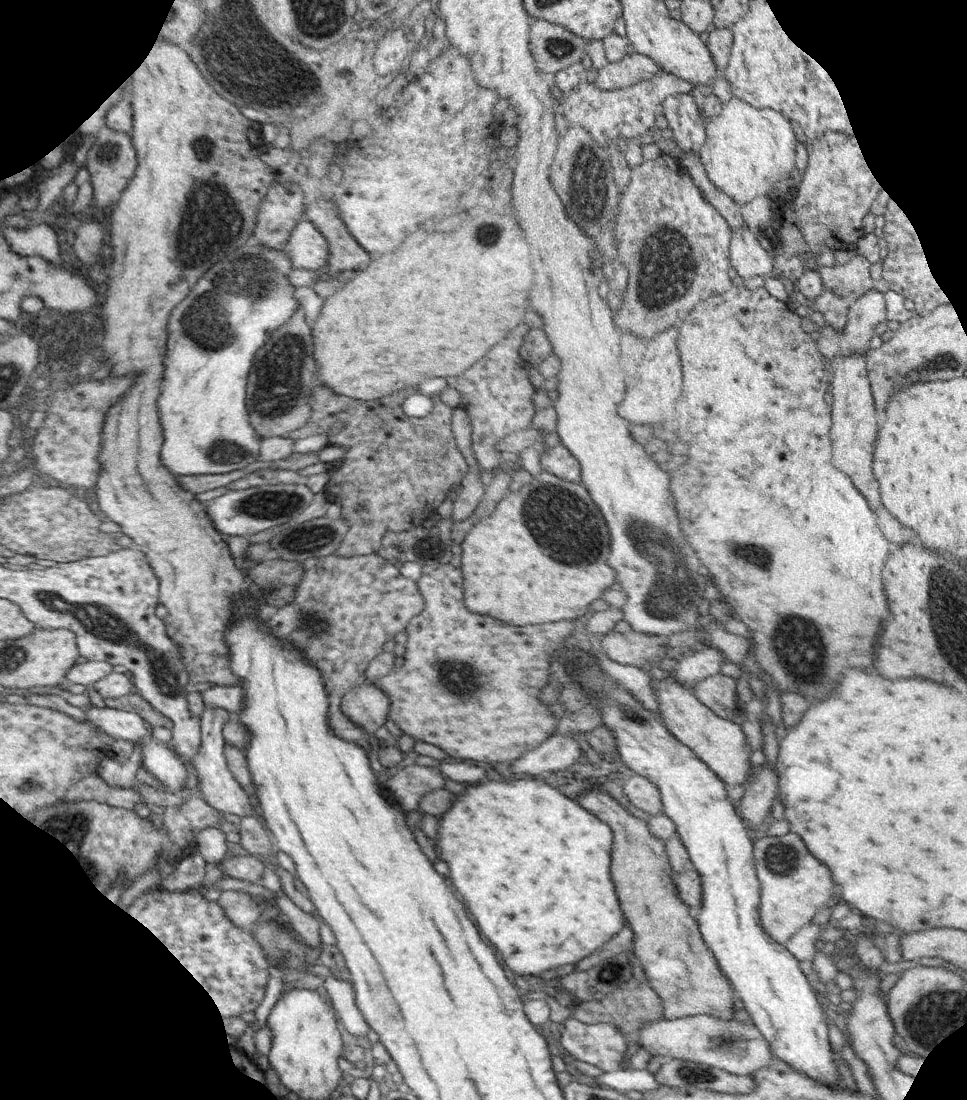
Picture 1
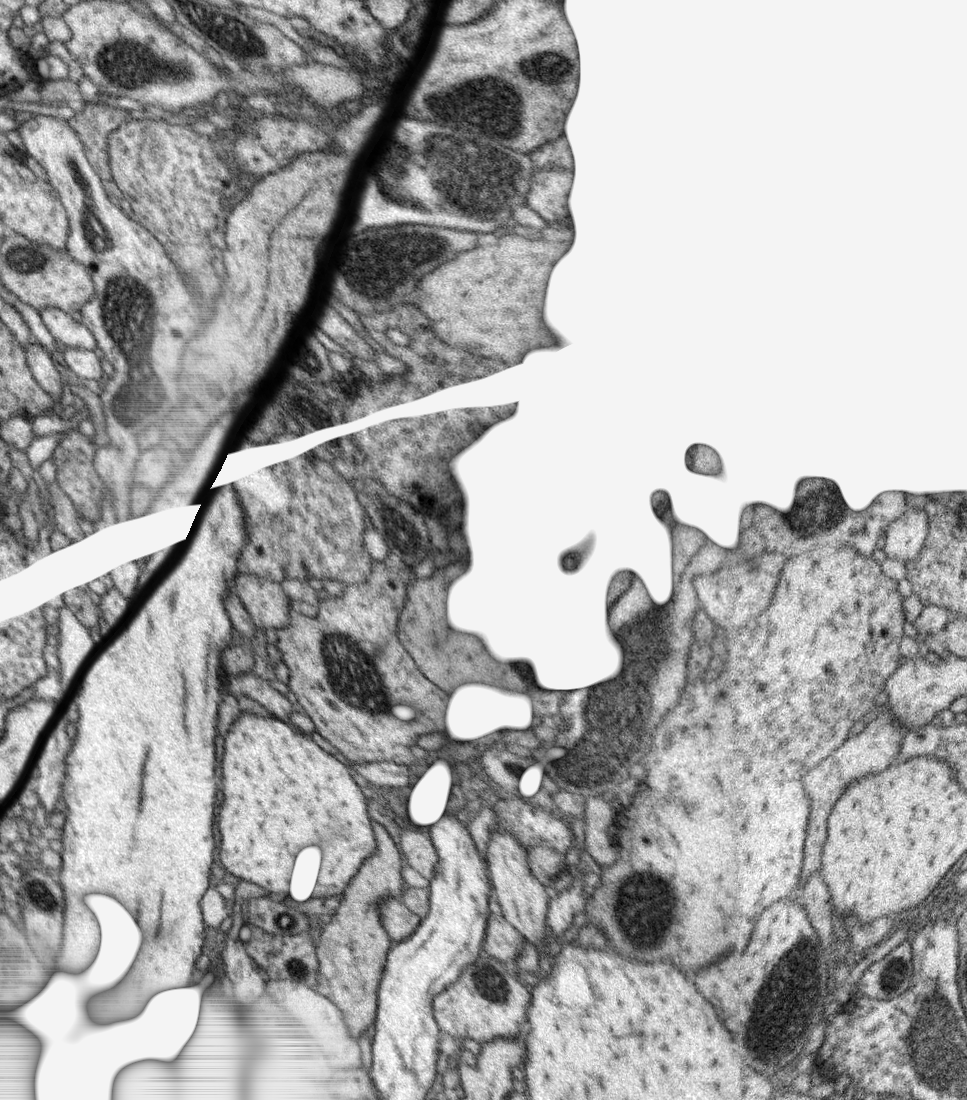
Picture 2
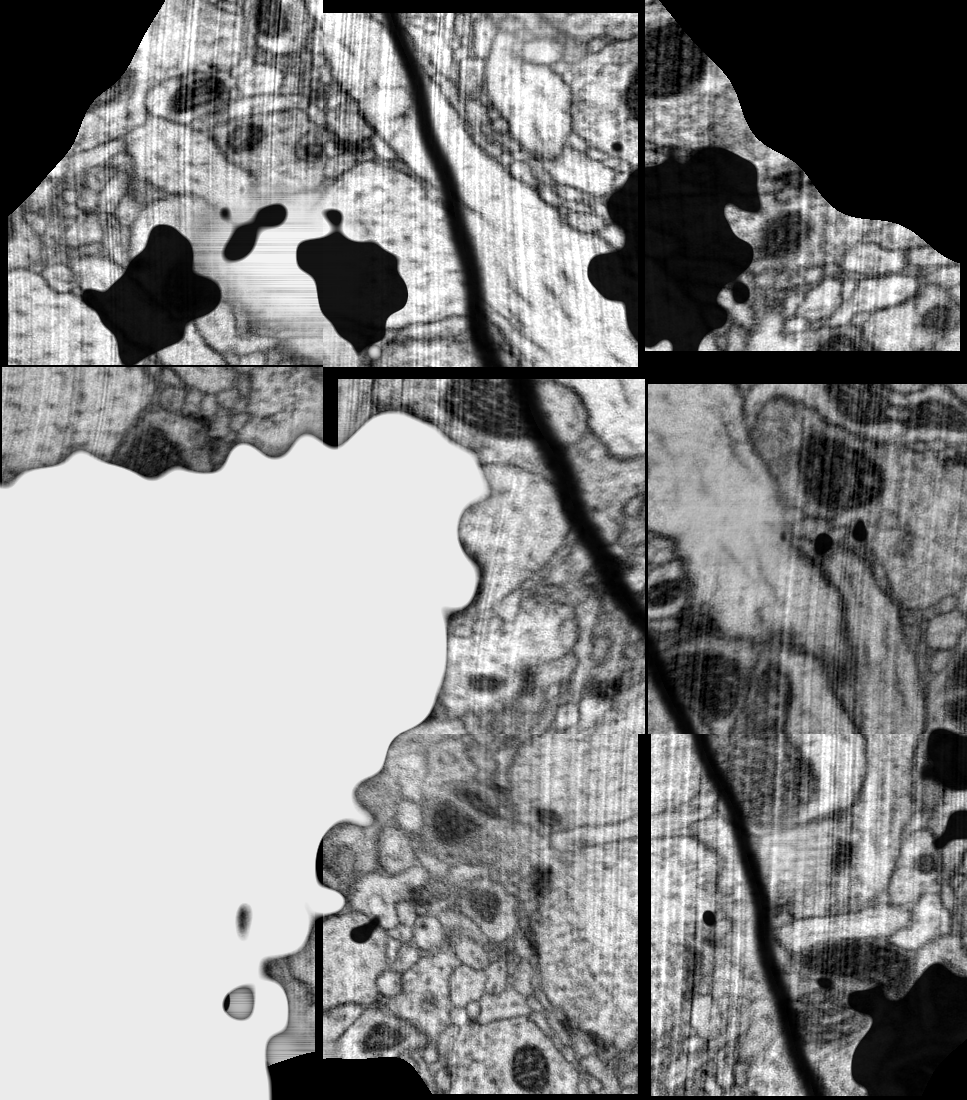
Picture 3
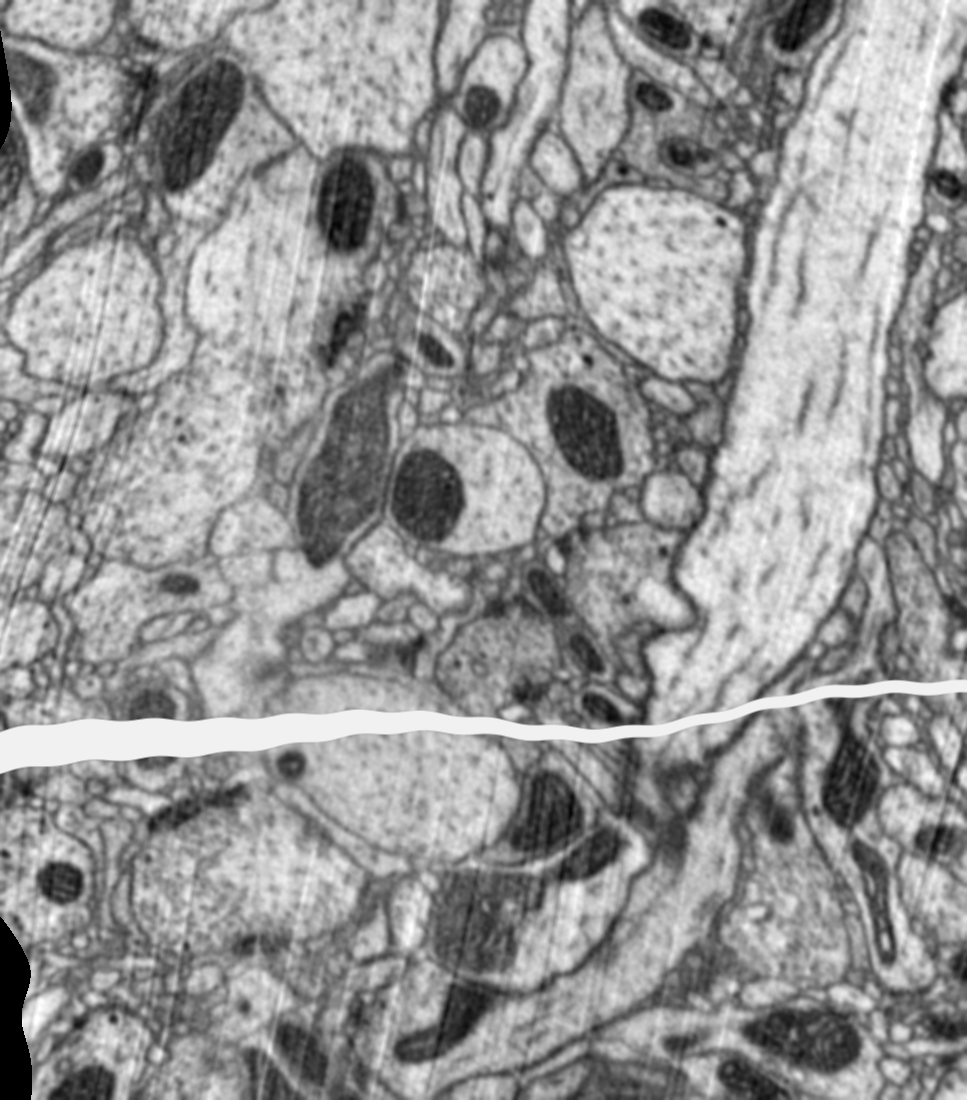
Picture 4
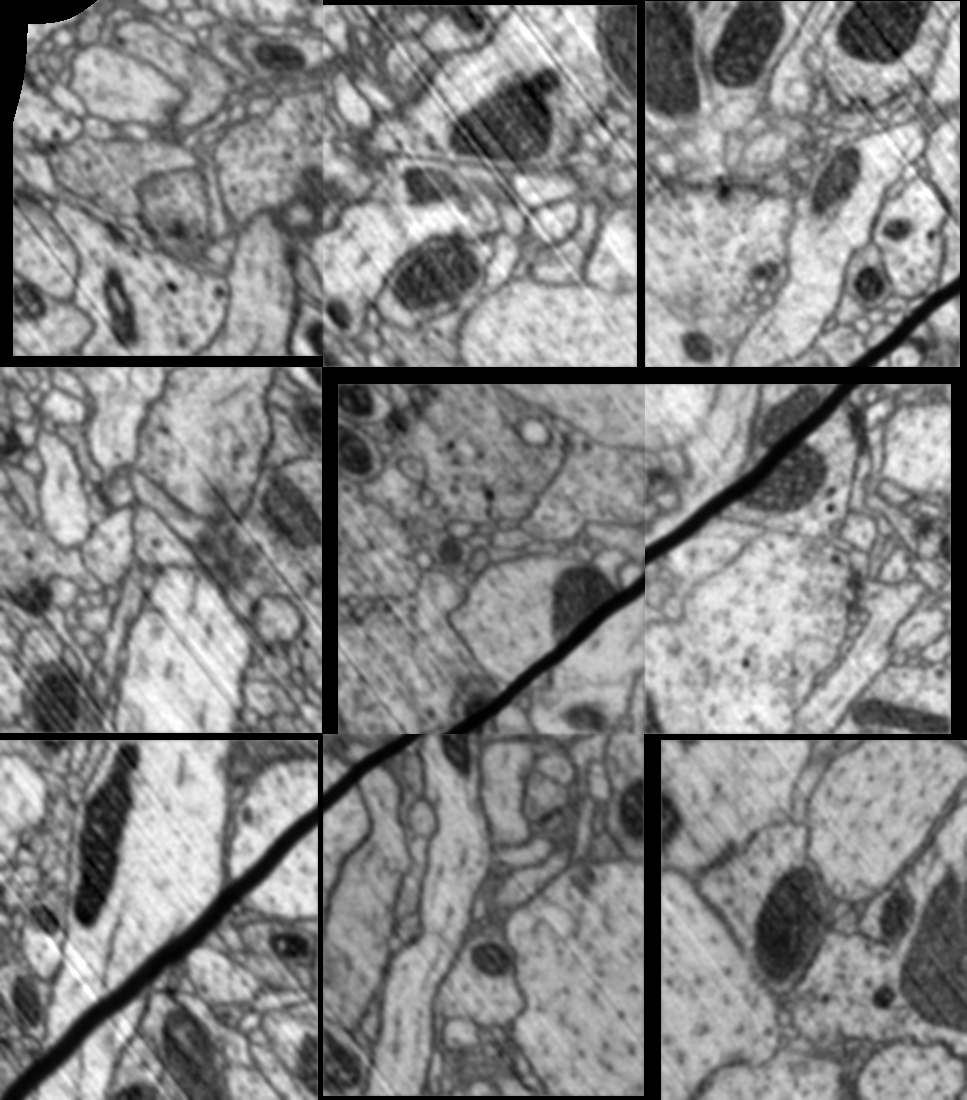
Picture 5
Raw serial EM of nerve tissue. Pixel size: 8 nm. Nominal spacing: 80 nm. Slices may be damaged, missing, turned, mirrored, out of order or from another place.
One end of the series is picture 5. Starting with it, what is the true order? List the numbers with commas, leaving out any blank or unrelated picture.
5, 1, 2, 4, 3

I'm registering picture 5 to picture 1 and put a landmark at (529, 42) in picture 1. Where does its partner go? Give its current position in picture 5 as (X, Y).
(853, 252)

